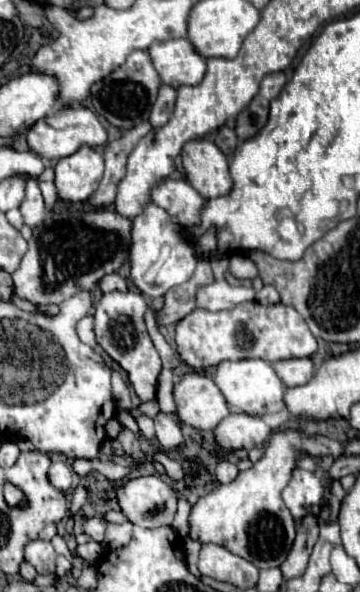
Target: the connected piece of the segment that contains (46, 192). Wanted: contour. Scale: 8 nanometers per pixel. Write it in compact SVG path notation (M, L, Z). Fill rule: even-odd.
M40 182L40 190L42 190L42 196L44 196L44 204L46 204L46 210L54 210L56 206L56 188L52 182Z

